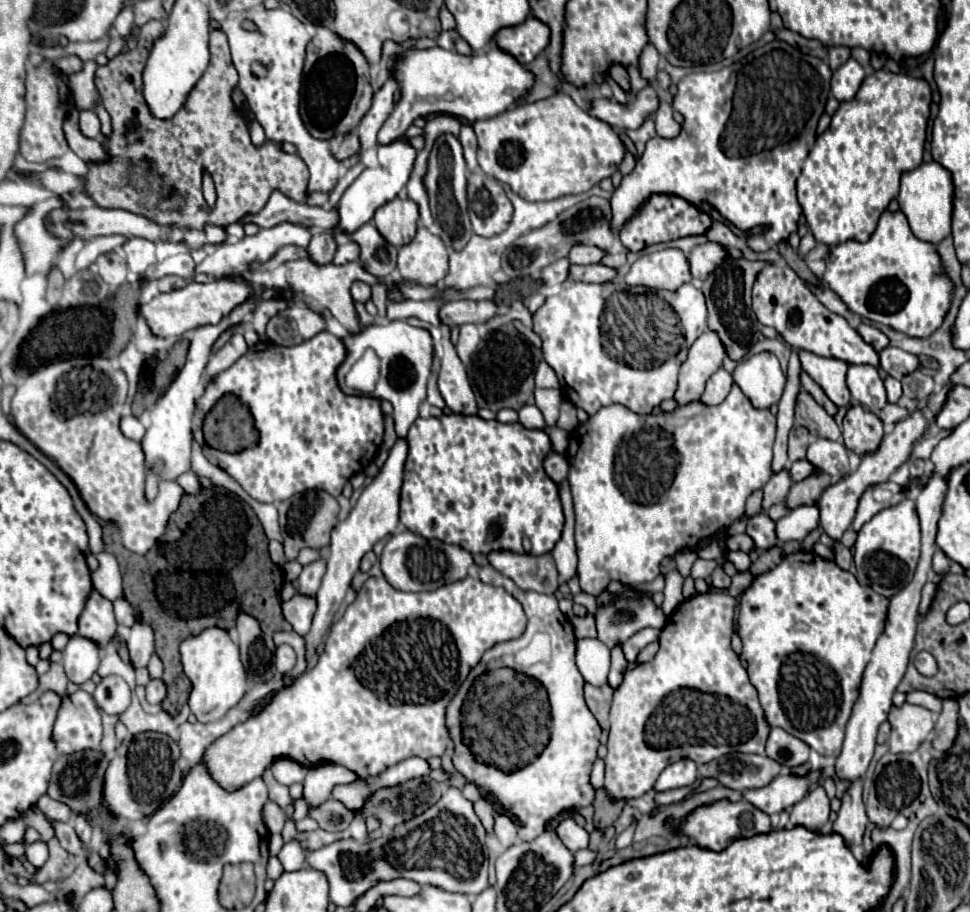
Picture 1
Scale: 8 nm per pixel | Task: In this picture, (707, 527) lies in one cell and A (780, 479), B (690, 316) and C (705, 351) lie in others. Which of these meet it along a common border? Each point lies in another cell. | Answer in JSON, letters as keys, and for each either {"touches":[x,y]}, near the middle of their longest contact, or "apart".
{"A":{"touches":[767,481]},"B":{"touches":[625,406]},"C":{"touches":[689,401]}}

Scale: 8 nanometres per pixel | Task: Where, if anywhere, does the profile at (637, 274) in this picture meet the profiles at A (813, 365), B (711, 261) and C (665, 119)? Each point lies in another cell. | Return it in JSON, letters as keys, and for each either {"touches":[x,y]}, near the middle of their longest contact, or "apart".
{"A":"apart","B":{"touches":[689,268]},"C":"apart"}

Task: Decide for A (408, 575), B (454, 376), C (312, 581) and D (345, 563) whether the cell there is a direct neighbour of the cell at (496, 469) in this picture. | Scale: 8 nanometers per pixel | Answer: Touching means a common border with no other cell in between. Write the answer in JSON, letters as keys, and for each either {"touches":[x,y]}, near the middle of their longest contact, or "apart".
{"A":{"touches":[439,540]},"B":{"touches":[463,413]},"C":"apart","D":{"touches":[402,482]}}

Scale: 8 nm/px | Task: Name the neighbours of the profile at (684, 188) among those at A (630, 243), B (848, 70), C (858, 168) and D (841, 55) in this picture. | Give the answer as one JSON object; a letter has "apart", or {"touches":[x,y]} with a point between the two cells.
{"A":{"touches":[656,194]},"B":{"touches":[830,82]},"C":{"touches":[799,175]},"D":{"touches":[829,66]}}

